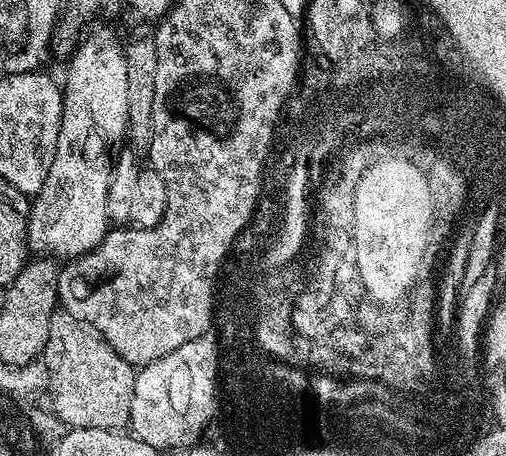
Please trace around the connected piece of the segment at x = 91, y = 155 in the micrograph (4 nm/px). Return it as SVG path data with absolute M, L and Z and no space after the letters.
M96 23L91 26L85 32L84 36L80 39L80 46L77 47L68 65L68 78L62 81L62 92L64 95L64 106L62 107L62 123L60 124L60 130L58 131L58 143L56 144L56 150L54 151L54 163L50 163L50 172L46 175L46 183L42 187L42 191L35 194L31 198L30 208L28 210L28 247L33 254L36 255L51 255L53 258L61 259L75 259L83 255L83 253L89 253L92 249L100 245L100 240L107 235L110 228L110 222L108 220L108 212L106 211L106 195L108 194L108 188L110 187L110 179L112 178L112 171L114 168L114 160L108 152L115 147L119 141L125 140L128 132L128 104L126 103L126 59L124 58L125 46L120 45L120 41L116 38L116 33L108 25L100 25Z

